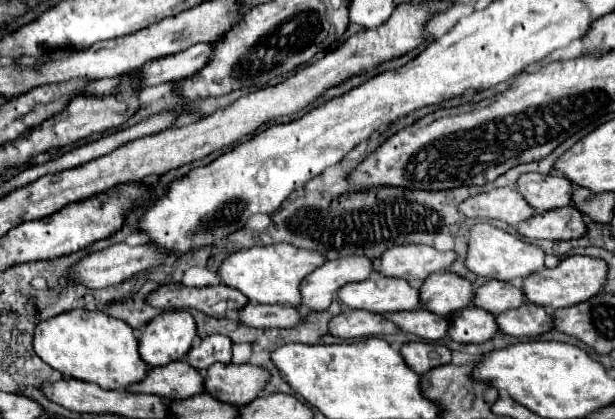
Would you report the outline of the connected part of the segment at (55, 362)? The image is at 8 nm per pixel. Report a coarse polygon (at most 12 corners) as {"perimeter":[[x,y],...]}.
{"perimeter":[[102,311],[40,321],[52,369],[102,389],[146,377],[134,329]]}

